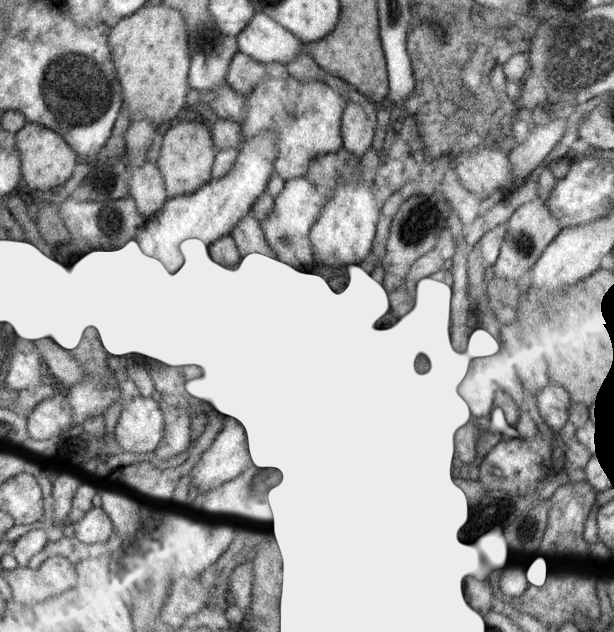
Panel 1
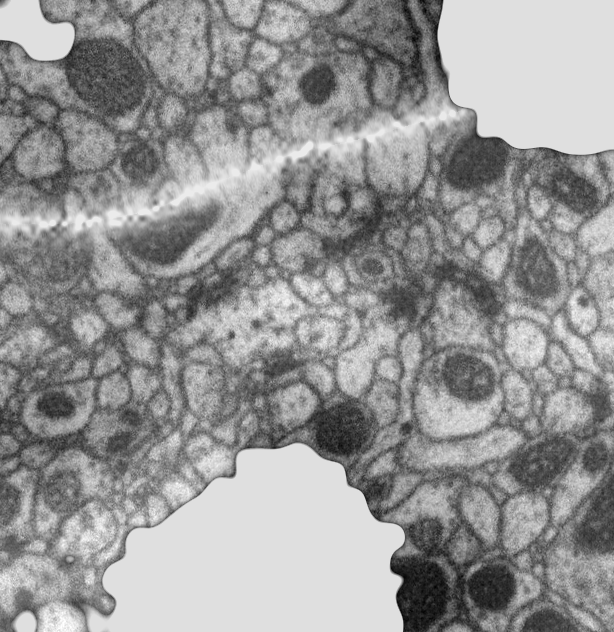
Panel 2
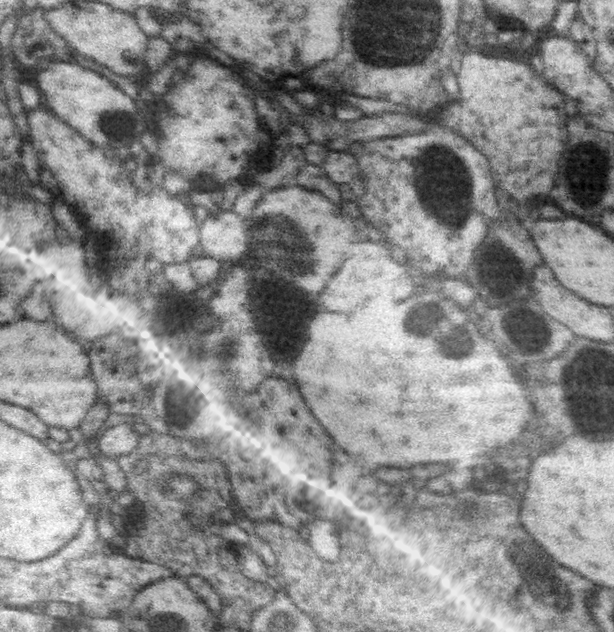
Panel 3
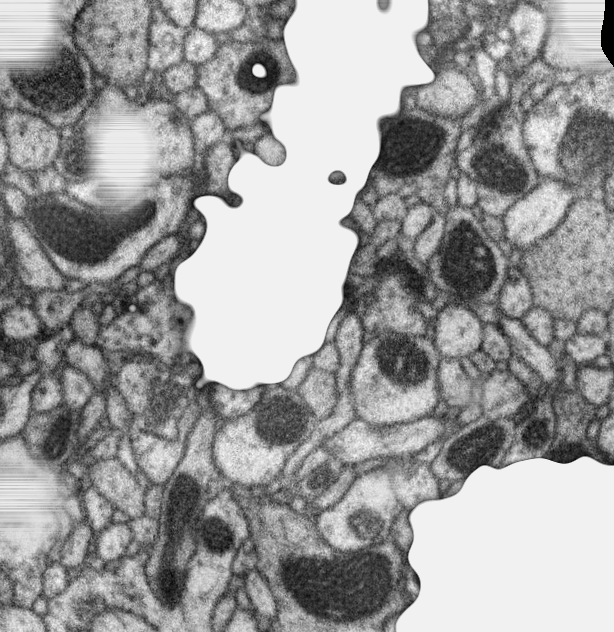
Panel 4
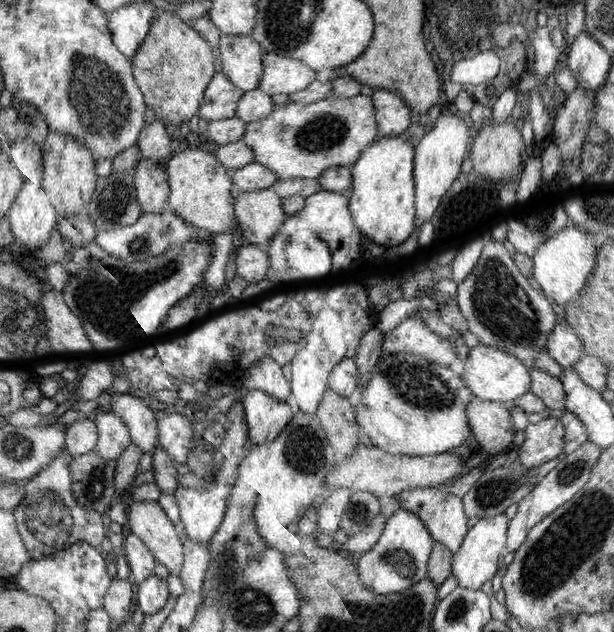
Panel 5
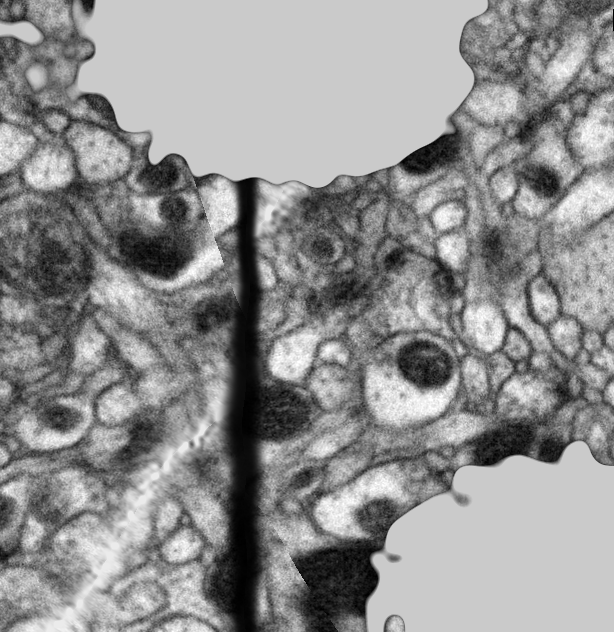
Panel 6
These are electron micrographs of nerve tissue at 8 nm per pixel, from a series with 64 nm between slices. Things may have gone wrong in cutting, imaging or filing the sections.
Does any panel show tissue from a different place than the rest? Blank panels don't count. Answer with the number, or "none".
3

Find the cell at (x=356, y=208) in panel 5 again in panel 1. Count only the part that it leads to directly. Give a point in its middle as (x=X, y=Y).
(x=343, y=240)

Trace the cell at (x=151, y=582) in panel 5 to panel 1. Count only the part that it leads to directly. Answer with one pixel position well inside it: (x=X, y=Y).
(x=96, y=528)

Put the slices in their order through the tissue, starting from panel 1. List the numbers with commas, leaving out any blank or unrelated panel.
1, 6, 2, 4, 5

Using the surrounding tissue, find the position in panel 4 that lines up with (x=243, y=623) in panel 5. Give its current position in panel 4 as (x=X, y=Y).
(x=206, y=548)

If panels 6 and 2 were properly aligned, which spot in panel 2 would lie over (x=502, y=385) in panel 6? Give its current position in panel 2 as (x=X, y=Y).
(x=545, y=400)

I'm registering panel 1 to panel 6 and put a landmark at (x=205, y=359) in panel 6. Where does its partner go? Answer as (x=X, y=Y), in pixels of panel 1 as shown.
(x=128, y=378)

